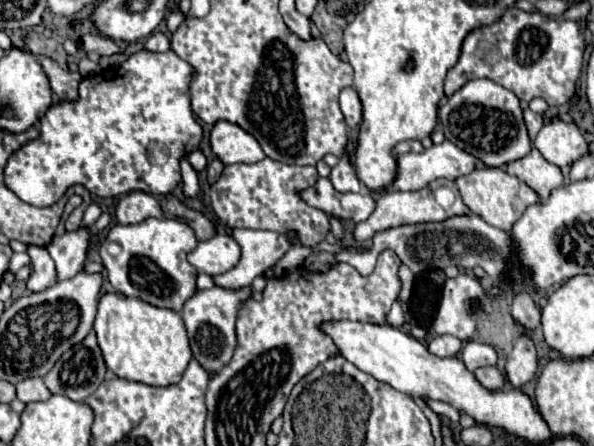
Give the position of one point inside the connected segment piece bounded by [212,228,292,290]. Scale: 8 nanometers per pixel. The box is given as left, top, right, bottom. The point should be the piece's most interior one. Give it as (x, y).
(261, 249)

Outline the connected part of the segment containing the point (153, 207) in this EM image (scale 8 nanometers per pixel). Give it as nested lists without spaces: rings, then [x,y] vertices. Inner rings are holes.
[[[130,192],[118,200],[114,214],[120,224],[138,224],[150,216],[162,218],[162,208],[152,194]]]

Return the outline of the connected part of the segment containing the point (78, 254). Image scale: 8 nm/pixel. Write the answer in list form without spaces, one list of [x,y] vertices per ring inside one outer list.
[[[80,228],[54,238],[48,244],[48,252],[56,266],[56,280],[76,276],[86,264],[86,252],[90,244],[90,230]]]

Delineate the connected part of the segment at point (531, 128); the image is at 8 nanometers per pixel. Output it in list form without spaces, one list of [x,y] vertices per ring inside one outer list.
[[[530,108],[524,110],[524,120],[526,120],[526,126],[528,126],[528,134],[530,134],[530,140],[536,138],[536,134],[540,132],[540,128],[544,126],[544,120],[540,114],[534,114]]]

